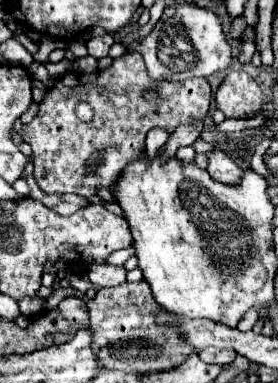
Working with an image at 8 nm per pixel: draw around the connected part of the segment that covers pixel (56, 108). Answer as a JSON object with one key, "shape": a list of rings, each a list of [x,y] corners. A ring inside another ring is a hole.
{"shape":[[[127,52],[125,56],[113,60],[113,66],[107,70],[97,70],[93,74],[65,74],[61,76],[55,86],[45,94],[39,114],[21,126],[21,138],[33,148],[33,178],[37,186],[47,194],[79,194],[79,196],[93,196],[97,188],[109,188],[123,168],[133,162],[145,150],[145,134],[151,128],[165,128],[173,132],[181,122],[191,118],[205,118],[211,104],[211,86],[205,78],[191,78],[185,82],[153,82],[147,76],[145,62],[141,54]],[[145,90],[153,90],[157,94],[157,104],[149,104],[143,94]],[[79,102],[87,102],[93,108],[93,120],[83,122],[75,114],[75,106]]]}

